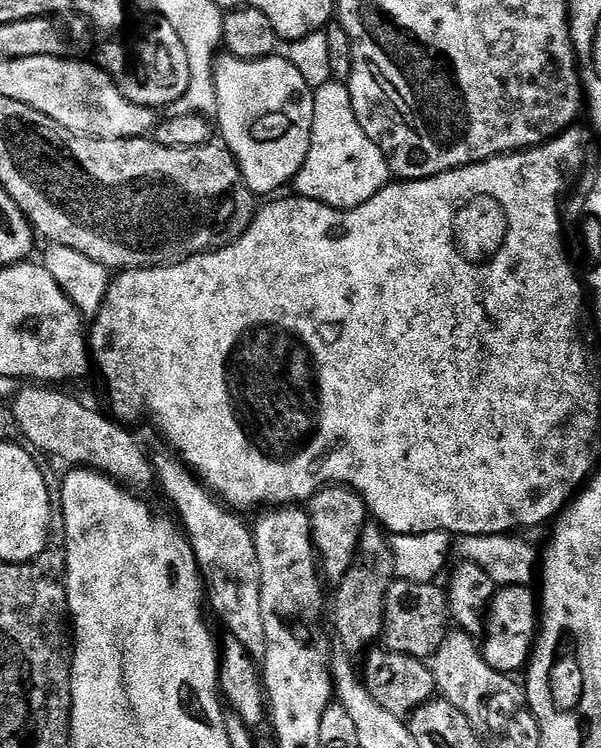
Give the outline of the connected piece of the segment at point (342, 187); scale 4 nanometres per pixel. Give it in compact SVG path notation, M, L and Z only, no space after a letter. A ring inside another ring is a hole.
M329 82L314 92L314 126L312 127L312 146L302 170L296 175L294 188L297 193L311 200L329 204L331 208L357 208L362 206L374 194L378 194L390 182L388 160L382 150L362 130L358 118L354 114L354 106L350 98L347 83Z

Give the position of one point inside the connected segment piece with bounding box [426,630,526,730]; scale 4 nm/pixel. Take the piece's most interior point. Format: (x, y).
(491, 698)

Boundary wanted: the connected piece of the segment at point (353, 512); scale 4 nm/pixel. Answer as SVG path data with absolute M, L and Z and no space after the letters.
M325 486L312 497L312 520L310 520L311 537L322 563L322 572L327 583L339 586L346 574L356 562L356 554L360 550L360 535L370 520L368 506L360 493L347 486Z

